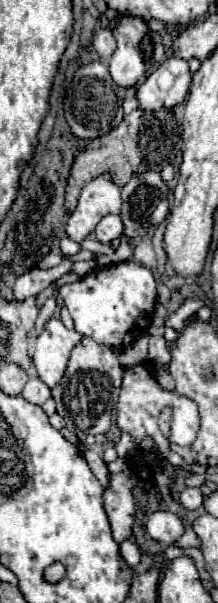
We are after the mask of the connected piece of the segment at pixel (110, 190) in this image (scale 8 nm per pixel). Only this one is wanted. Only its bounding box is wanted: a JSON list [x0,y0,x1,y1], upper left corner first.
[66,175,122,243]

